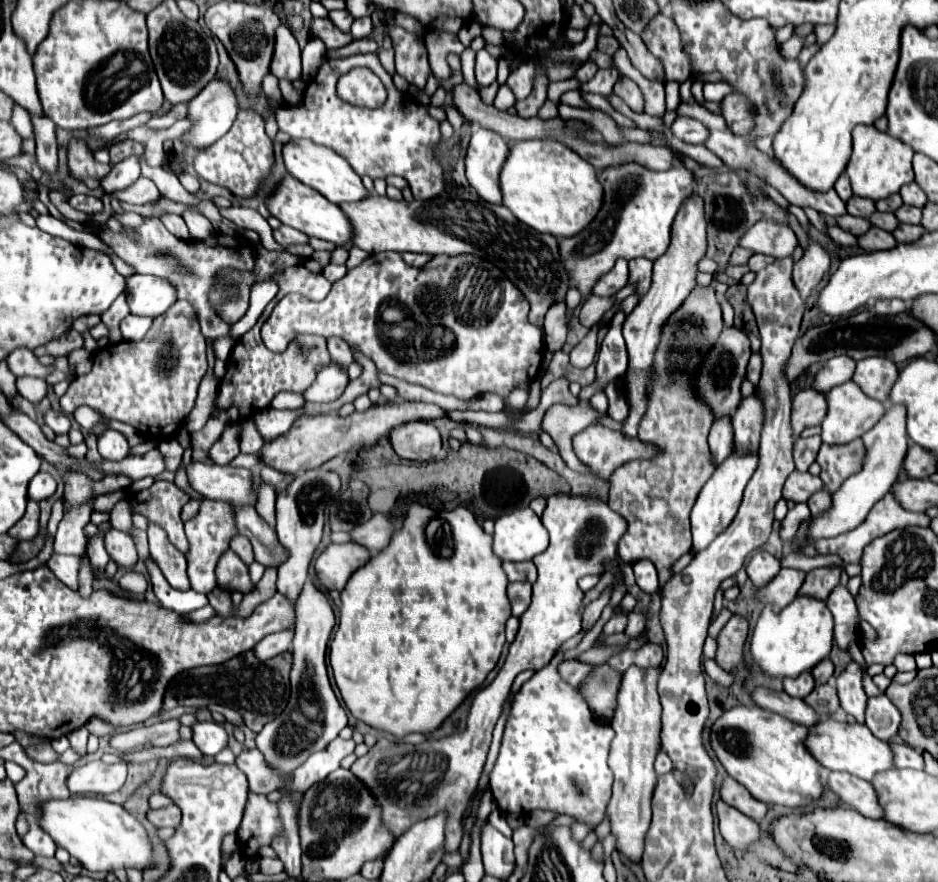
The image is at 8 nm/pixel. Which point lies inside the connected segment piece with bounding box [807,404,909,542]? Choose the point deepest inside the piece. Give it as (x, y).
(886, 443)

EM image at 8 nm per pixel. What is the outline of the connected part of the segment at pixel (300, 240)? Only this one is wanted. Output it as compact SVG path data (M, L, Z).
M281 226L275 230L275 240L281 244L281 246L291 246L291 244L309 244L309 236L301 234L299 230L295 228L289 228L289 226Z

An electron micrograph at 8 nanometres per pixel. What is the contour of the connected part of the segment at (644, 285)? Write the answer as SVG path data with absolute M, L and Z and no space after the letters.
M629 260L629 272L631 272L631 280L629 282L637 282L637 292L639 296L643 296L649 286L651 286L651 264L649 260Z

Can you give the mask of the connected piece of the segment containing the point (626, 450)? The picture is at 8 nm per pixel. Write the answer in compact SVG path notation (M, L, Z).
M589 426L575 434L573 448L577 458L595 472L599 472L603 480L609 480L613 468L629 460L655 458L659 454L659 448L655 444L623 436L621 432L609 430L605 426Z

